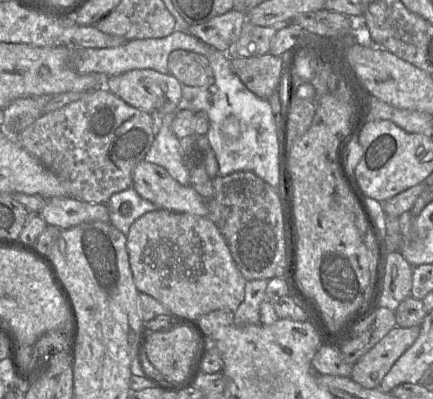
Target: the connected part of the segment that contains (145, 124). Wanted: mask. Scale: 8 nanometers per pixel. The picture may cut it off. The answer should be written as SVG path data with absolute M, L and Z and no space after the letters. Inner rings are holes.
M104 87L41 115L18 135L17 142L62 181L71 197L92 204L106 204L113 194L133 186L133 170L144 161L155 137L151 114L128 105Z

